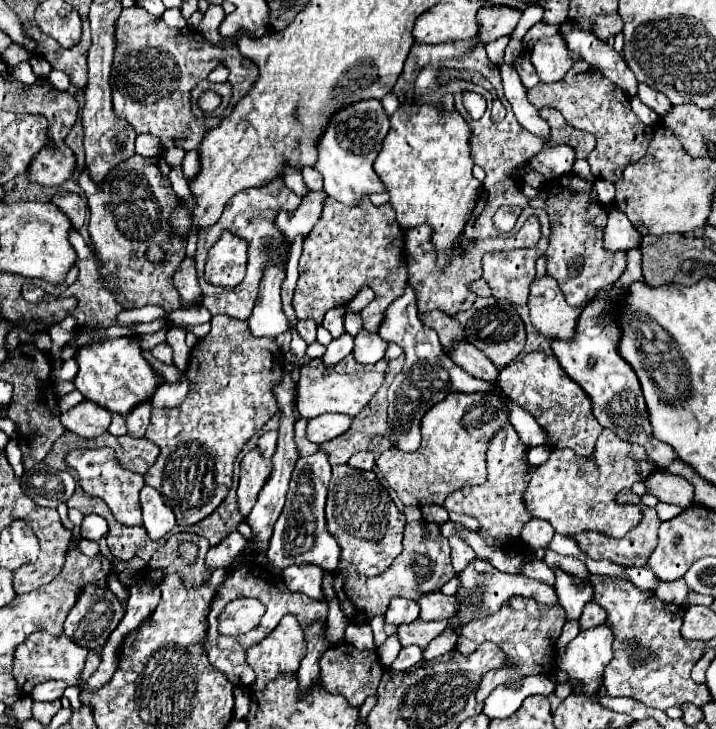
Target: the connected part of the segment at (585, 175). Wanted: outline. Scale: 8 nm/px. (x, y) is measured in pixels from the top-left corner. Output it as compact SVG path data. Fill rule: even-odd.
M586 159L576 160L573 165L572 172L585 180L589 180L591 182L595 180Z

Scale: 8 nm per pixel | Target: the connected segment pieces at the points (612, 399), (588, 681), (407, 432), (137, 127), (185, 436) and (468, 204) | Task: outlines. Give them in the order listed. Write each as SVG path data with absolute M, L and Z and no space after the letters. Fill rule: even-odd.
M630 249L626 253L626 271L606 289L602 289L580 313L576 331L572 339L554 339L550 343L552 353L556 353L560 365L564 371L588 393L592 407L594 407L594 417L602 427L614 429L614 433L624 439L642 445L648 455L658 463L658 467L668 467L672 465L678 455L670 445L660 443L652 435L650 419L648 419L648 409L642 397L642 389L638 383L636 373L632 371L632 365L622 359L618 353L618 343L620 343L620 323L618 323L618 307L624 303L624 297L628 293L628 287L634 281L644 281L640 261L642 253L640 249Z
M598 625L586 631L580 631L566 647L566 653L558 657L558 667L568 673L572 679L580 679L582 687L574 689L576 693L596 693L600 687L602 673L612 661L612 629L608 625Z
M406 287L406 293L392 301L388 309L384 311L384 319L376 331L382 339L388 339L390 343L396 343L406 353L406 363L402 373L398 373L388 389L388 435L394 447L404 451L416 451L420 447L420 417L438 401L442 401L452 391L472 393L472 391L490 391L488 381L480 381L464 373L456 363L452 363L450 357L442 351L442 345L438 341L438 335L424 327L424 323L418 319L416 311L416 297L412 297L412 289Z
M138 5L122 9L122 15L116 23L116 55L110 75L116 117L130 123L138 135L150 133L158 137L164 149L180 145L184 151L198 151L204 133L220 125L222 117L196 119L190 113L188 91L190 85L206 79L218 63L224 63L230 69L228 79L234 87L234 93L228 111L232 111L258 79L258 67L240 55L234 41L212 45L196 29L168 29L160 17L150 15Z
M214 315L210 325L212 331L196 343L184 371L190 383L186 401L174 409L154 409L146 431L146 437L160 447L160 455L144 481L164 497L182 527L204 519L224 501L232 485L236 455L276 415L272 389L280 383L284 367L284 355L274 339L254 337L248 321ZM274 365L276 371L272 371Z
M444 97L442 105L444 109L440 111L430 105L402 103L390 117L392 127L374 161L374 171L390 195L390 205L396 211L400 229L408 231L422 223L432 225L432 245L436 249L438 269L450 265L454 245L482 191L482 183L472 175L474 163L468 151L470 127L454 111L452 97Z

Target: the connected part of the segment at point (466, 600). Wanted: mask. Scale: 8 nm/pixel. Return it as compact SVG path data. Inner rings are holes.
M474 559L464 571L458 573L458 579L460 579L460 587L456 591L456 601L458 601L458 611L456 615L452 617L452 623L456 629L462 629L464 625L468 625L472 619L482 619L482 617L488 617L488 615L494 615L496 609L500 609L500 605L504 605L504 601L508 597L514 597L514 595L522 595L522 597L532 597L540 603L558 603L556 601L556 593L554 593L554 587L548 585L548 583L542 583L542 581L536 581L536 579L528 579L524 575L508 575L508 573L502 573L498 571L490 561L486 559Z

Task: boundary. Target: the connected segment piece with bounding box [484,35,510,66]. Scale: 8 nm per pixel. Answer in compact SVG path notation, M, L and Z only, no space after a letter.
M507 35L484 46L488 58L496 66L500 66L504 63L504 51L506 45L509 42L509 39L510 39L510 35Z

